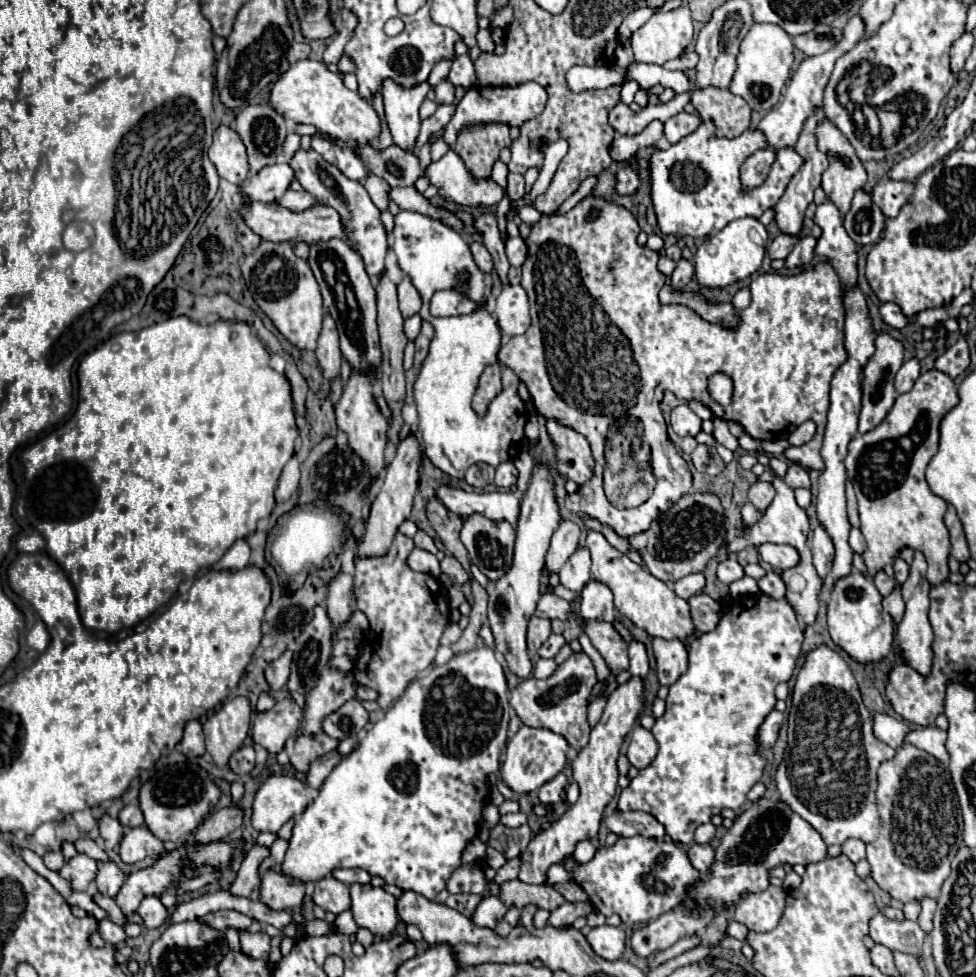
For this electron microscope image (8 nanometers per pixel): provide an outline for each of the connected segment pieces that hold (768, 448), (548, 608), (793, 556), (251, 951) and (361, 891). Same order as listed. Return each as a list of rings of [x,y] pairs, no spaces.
[[[769,440],[769,442],[763,442],[761,444],[761,450],[763,452],[767,452],[771,456],[777,456],[777,458],[783,456],[787,448],[789,448],[789,442],[787,440]]]
[[[547,592],[547,594],[541,596],[541,600],[537,604],[537,610],[535,610],[535,616],[549,618],[549,620],[553,620],[553,618],[567,620],[569,614],[571,614],[569,602],[563,600],[563,598],[559,598],[559,596],[555,596],[555,594],[551,594],[551,592]]]
[[[759,544],[757,552],[763,562],[767,562],[775,572],[781,572],[785,568],[793,568],[799,562],[799,554],[795,548],[787,544]]]
[[[239,930],[239,940],[241,940],[241,950],[247,956],[253,958],[269,958],[269,936],[265,932],[249,932],[249,930]]]
[[[371,884],[351,886],[351,912],[359,926],[369,928],[379,936],[389,936],[399,920],[395,896],[387,894],[383,888],[373,888]]]

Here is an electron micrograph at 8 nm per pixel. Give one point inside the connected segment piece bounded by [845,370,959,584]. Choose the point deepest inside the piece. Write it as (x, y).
(887, 466)

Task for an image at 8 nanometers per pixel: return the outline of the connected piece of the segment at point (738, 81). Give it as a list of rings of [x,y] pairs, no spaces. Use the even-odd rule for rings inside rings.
[[[753,24],[737,54],[737,70],[729,84],[729,92],[741,96],[753,110],[771,110],[789,80],[793,64],[793,42],[777,24]]]

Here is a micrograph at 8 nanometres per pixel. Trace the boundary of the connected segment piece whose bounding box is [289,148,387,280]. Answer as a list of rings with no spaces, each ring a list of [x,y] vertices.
[[[299,148],[293,158],[289,160],[291,168],[295,170],[295,178],[299,180],[299,184],[311,192],[319,204],[331,206],[341,214],[343,226],[345,226],[345,234],[351,240],[353,250],[357,250],[365,262],[367,274],[377,280],[381,276],[381,272],[385,270],[385,252],[387,252],[387,234],[385,228],[381,224],[379,218],[379,208],[371,202],[367,190],[363,188],[363,184],[355,182],[355,180],[347,180],[347,176],[343,176],[343,172],[339,172],[339,168],[335,168],[333,164],[327,164],[327,160],[323,160],[323,156],[319,156],[315,150],[303,150]]]

